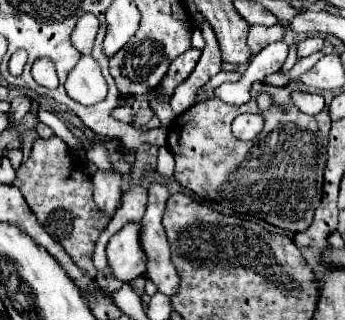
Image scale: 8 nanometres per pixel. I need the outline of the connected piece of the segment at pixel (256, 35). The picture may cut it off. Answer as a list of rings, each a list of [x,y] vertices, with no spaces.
[[[274,24],[274,26],[250,26],[250,34],[248,34],[248,48],[252,50],[252,54],[258,54],[262,48],[266,48],[272,42],[282,40],[284,36],[284,26],[282,24]]]

